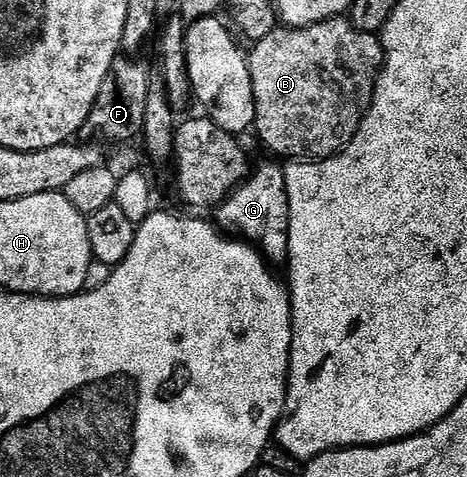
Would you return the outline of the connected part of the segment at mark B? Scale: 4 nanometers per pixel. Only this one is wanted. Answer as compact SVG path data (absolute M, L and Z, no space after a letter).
M349 17L329 18L320 24L312 24L304 28L295 26L279 25L278 30L272 28L266 30L264 40L253 43L248 50L248 61L250 63L250 75L252 76L252 92L254 93L254 107L256 116L252 127L253 133L258 133L258 138L271 150L274 155L282 160L293 160L295 162L322 162L325 158L331 158L333 154L339 154L349 142L354 139L368 108L374 99L374 89L378 83L378 75L386 60L386 54L382 50L382 40L379 35L360 32L351 24Z

